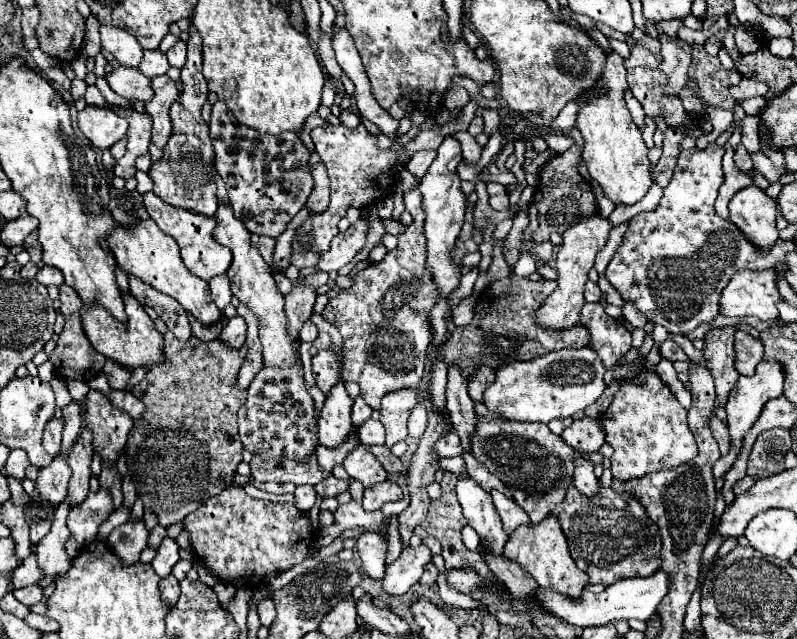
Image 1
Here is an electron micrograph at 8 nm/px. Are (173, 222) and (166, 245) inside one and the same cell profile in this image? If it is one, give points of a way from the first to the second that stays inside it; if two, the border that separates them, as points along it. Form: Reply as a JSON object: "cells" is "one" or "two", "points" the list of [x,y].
{"cells":"two","points":[[149,219],[152,219],[162,232],[169,234],[176,240],[184,264],[198,278],[208,281]]}

